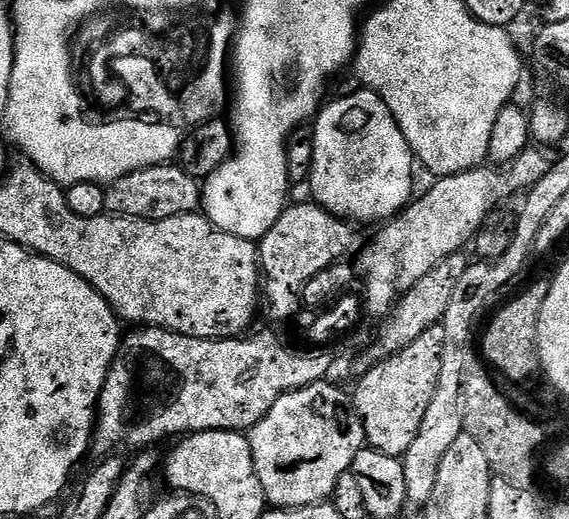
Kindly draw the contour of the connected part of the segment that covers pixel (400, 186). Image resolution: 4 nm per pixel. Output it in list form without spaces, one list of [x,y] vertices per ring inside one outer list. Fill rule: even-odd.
[[[358,88],[355,94],[346,94],[343,98],[338,98],[335,102],[327,101],[322,109],[318,111],[313,119],[312,127],[314,126],[314,163],[310,166],[310,190],[314,193],[313,201],[329,214],[335,214],[338,218],[344,218],[351,223],[359,224],[358,222],[378,222],[377,224],[385,223],[387,220],[399,215],[407,206],[410,205],[415,197],[416,189],[414,190],[414,166],[416,167],[416,159],[414,153],[410,150],[408,140],[404,140],[404,132],[396,124],[396,120],[392,116],[392,112],[388,112],[388,108],[384,104],[384,100],[380,100],[378,94],[372,93],[365,88]]]

